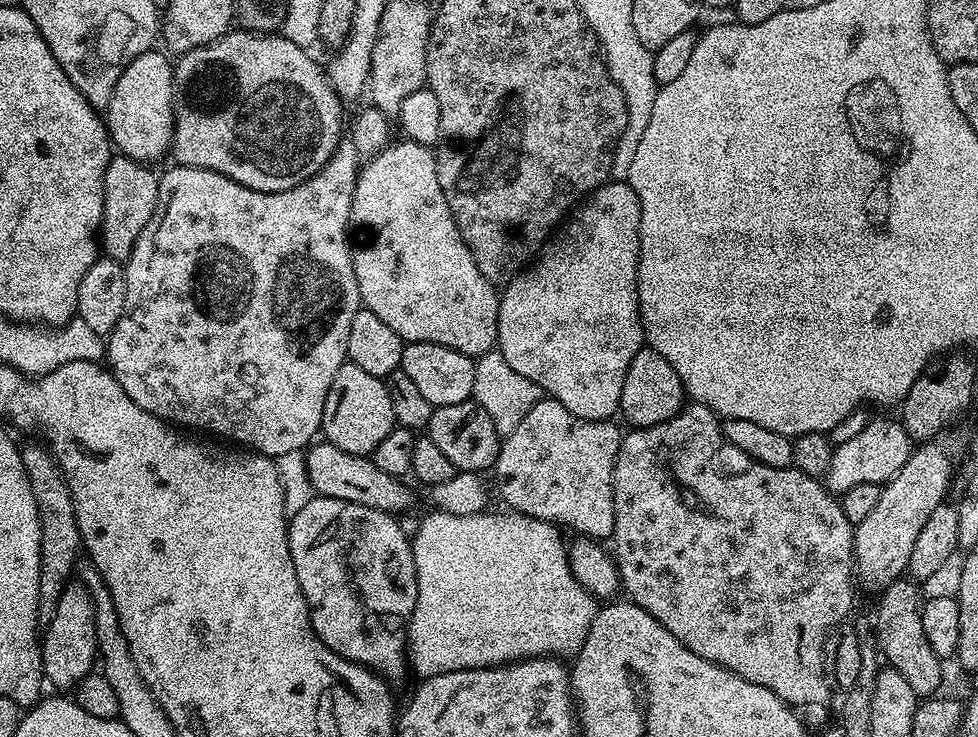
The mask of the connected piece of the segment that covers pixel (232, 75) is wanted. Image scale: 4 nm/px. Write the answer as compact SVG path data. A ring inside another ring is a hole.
M229 30L213 44L183 53L174 64L176 127L172 129L170 152L176 155L175 163L226 174L259 192L290 190L318 175L336 153L346 122L344 126L345 105L328 81L327 71L316 65L312 54L294 46L283 34L247 30Z

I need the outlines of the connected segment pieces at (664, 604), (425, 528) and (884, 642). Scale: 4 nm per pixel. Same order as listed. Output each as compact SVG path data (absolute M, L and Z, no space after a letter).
M689 403L674 418L649 428L632 428L629 433L620 441L614 466L612 493L616 521L610 537L610 548L614 553L616 568L620 571L620 583L623 591L628 591L627 599L666 626L666 630L670 630L670 634L674 634L674 638L678 638L678 642L682 642L694 654L746 678L746 682L774 690L778 698L797 709L804 710L807 704L826 703L830 689L822 666L824 639L837 624L845 623L847 616L844 615L852 608L852 580L854 584L854 525L846 518L846 514L842 514L839 499L817 477L802 474L795 466L775 468L752 462L747 465L749 468L745 472L736 472L733 476L720 472L716 455L722 445L722 424L716 413L704 404Z
M439 510L429 511L429 516L424 516L420 521L418 530L415 536L411 537L412 553L414 554L414 566L416 567L416 581L418 582L418 598L416 599L416 605L414 606L414 614L410 618L408 623L408 646L406 649L406 660L417 672L417 677L427 678L430 676L437 676L438 674L450 674L454 670L470 670L471 668L496 668L499 664L510 664L513 660L530 660L534 656L550 656L553 658L568 658L575 657L579 652L580 647L586 642L586 634L590 634L590 626L594 622L596 613L598 611L597 597L591 596L581 584L576 581L574 574L570 570L568 565L568 550L566 547L566 540L560 537L562 534L561 529L555 524L547 524L545 520L539 520L533 516L524 516L520 512L514 512L511 510L503 510L504 512L492 512L493 510L485 510L478 514L450 514L449 512L442 512Z
M901 578L895 580L893 584L889 584L879 593L880 605L876 608L874 639L887 667L898 670L898 674L902 674L902 678L906 678L910 690L914 690L914 694L918 698L931 698L941 691L940 683L944 680L944 668L940 665L943 664L941 657L936 656L934 650L930 650L930 642L926 642L926 634L922 630L922 614L920 613L922 595L920 596L920 592L916 588L919 588L917 581L911 578Z

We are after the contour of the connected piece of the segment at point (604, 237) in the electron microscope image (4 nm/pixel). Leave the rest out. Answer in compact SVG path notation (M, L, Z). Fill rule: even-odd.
M626 182L601 184L575 209L574 215L563 225L564 233L561 236L553 235L548 243L540 249L535 259L523 271L503 285L502 291L499 293L500 309L498 310L498 330L496 331L498 351L504 355L506 362L510 362L510 367L513 370L518 370L518 374L522 374L522 378L530 378L530 382L534 382L540 387L541 393L547 394L562 406L566 406L566 410L570 410L570 414L578 414L578 418L612 420L619 413L622 382L626 382L626 370L630 370L630 362L634 362L634 354L638 354L638 350L645 347L646 344L644 323L640 320L640 303L636 285L638 262L640 261L641 218L642 210L638 202L638 194L634 194L630 185Z

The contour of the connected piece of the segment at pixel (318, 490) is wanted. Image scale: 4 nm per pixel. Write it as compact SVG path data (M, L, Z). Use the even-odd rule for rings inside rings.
M316 442L307 449L305 466L312 483L312 491L317 496L338 498L342 502L354 502L358 506L370 506L389 514L407 513L413 506L412 492L398 476L378 470L378 466L368 456L350 454L338 450L338 446L327 442Z

